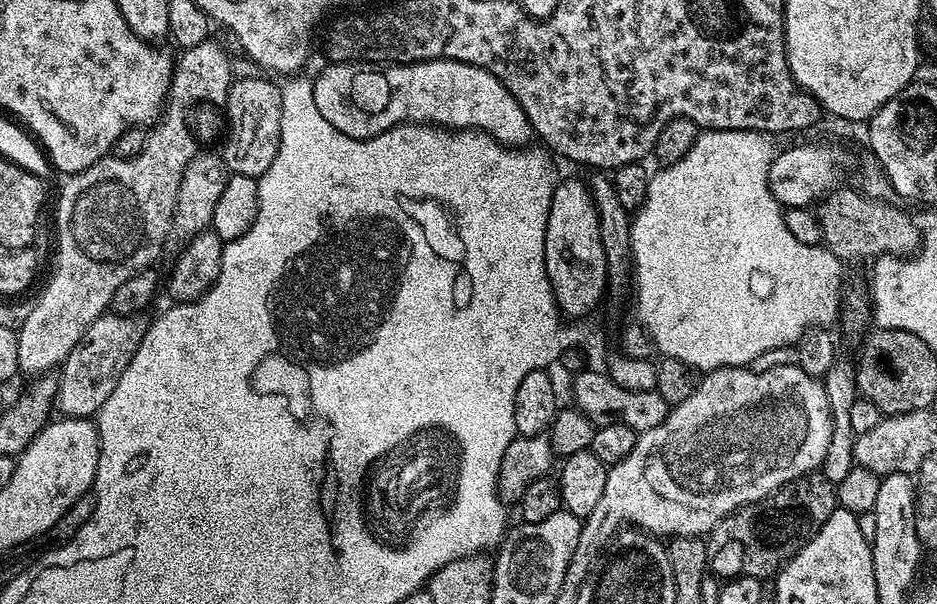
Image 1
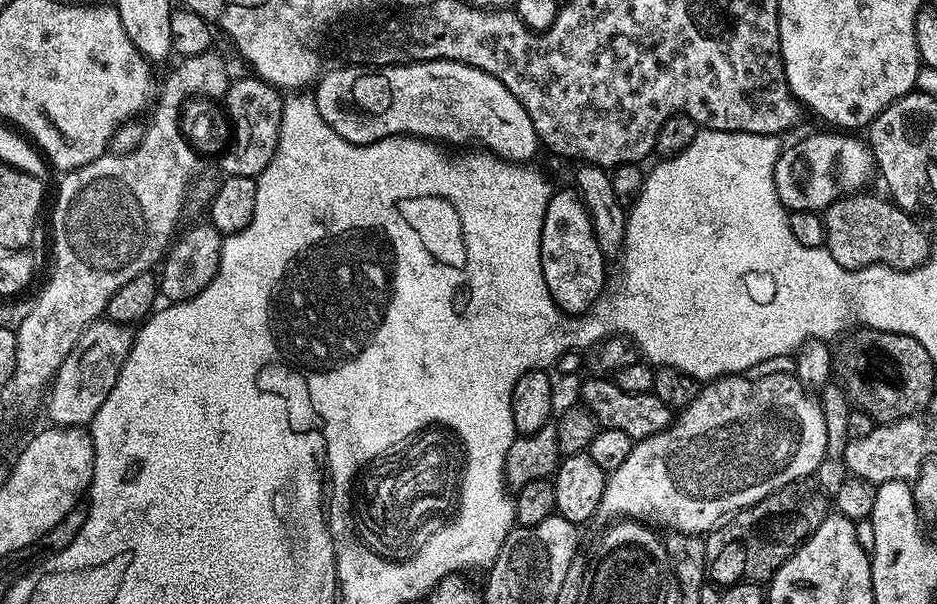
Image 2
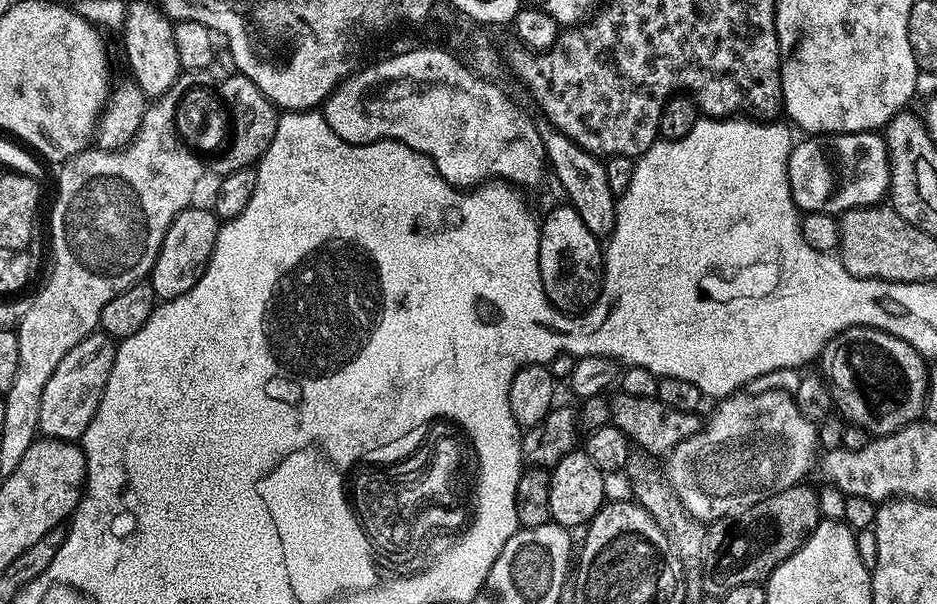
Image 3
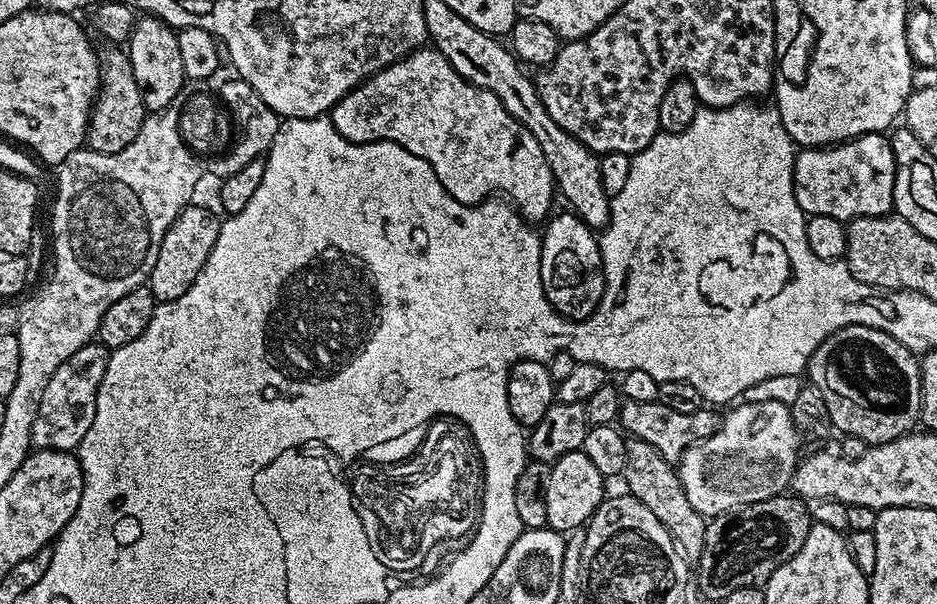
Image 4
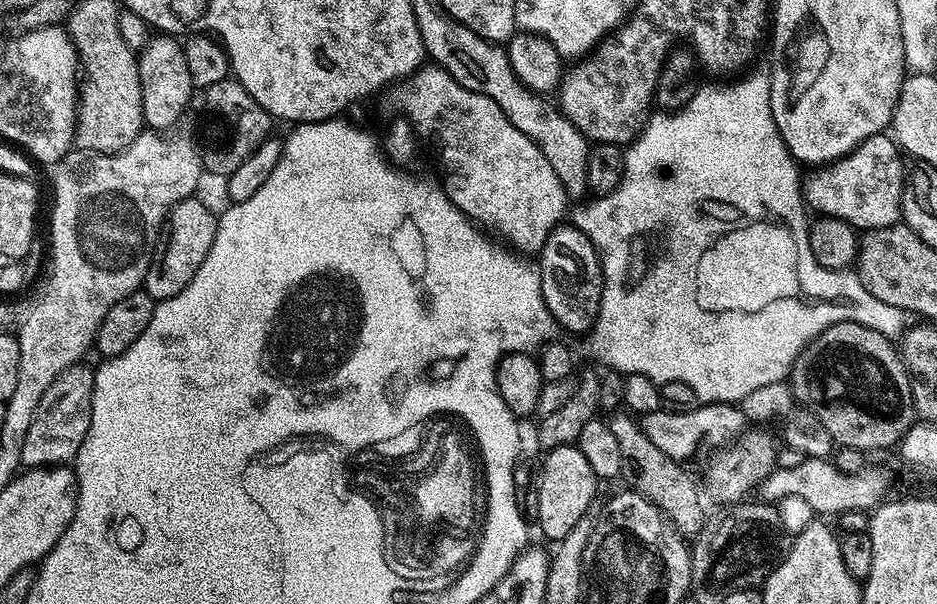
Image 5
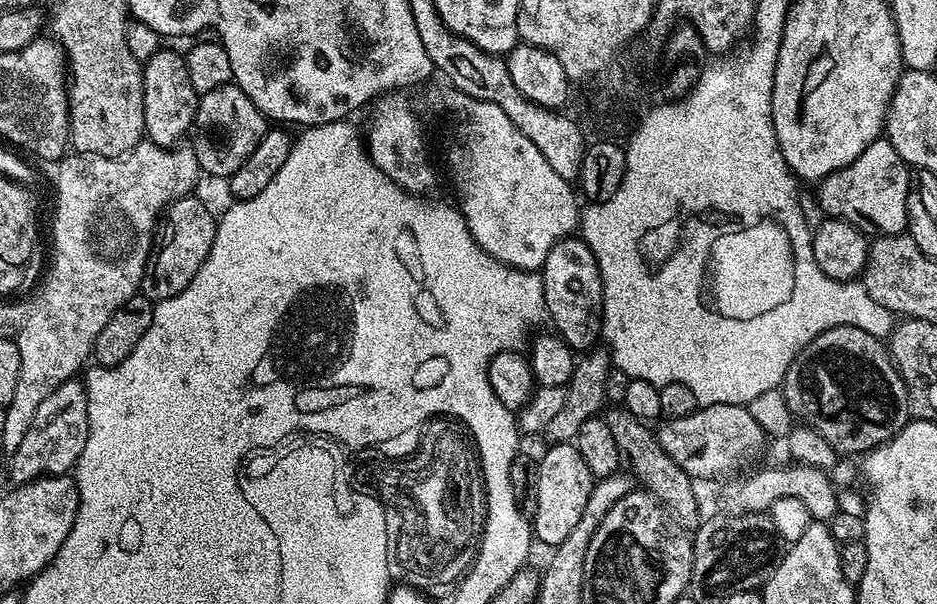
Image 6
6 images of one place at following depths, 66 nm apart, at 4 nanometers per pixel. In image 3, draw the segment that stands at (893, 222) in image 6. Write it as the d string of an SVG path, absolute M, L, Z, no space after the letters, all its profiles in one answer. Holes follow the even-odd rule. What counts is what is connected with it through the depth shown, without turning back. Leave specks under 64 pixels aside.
M847 132L847 133L835 133L835 134L818 134L804 138L804 141L797 141L792 148L792 153L788 156L788 185L790 186L790 194L792 200L795 202L797 209L803 213L810 212L824 212L828 215L839 215L847 212L852 208L863 208L877 205L883 195L887 195L889 188L891 187L891 172L889 170L889 158L888 158L888 145L887 139L876 133L871 132Z

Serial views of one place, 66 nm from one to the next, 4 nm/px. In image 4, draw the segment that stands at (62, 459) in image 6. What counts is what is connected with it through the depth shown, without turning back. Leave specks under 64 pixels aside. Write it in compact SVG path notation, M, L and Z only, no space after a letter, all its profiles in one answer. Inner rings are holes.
M93 342L70 354L70 358L66 358L66 362L54 370L54 378L46 382L42 402L38 406L32 431L33 449L49 448L63 452L79 449L86 430L90 430L90 422L94 422L98 390L102 386L102 374L106 374L109 359L109 349L99 342Z

